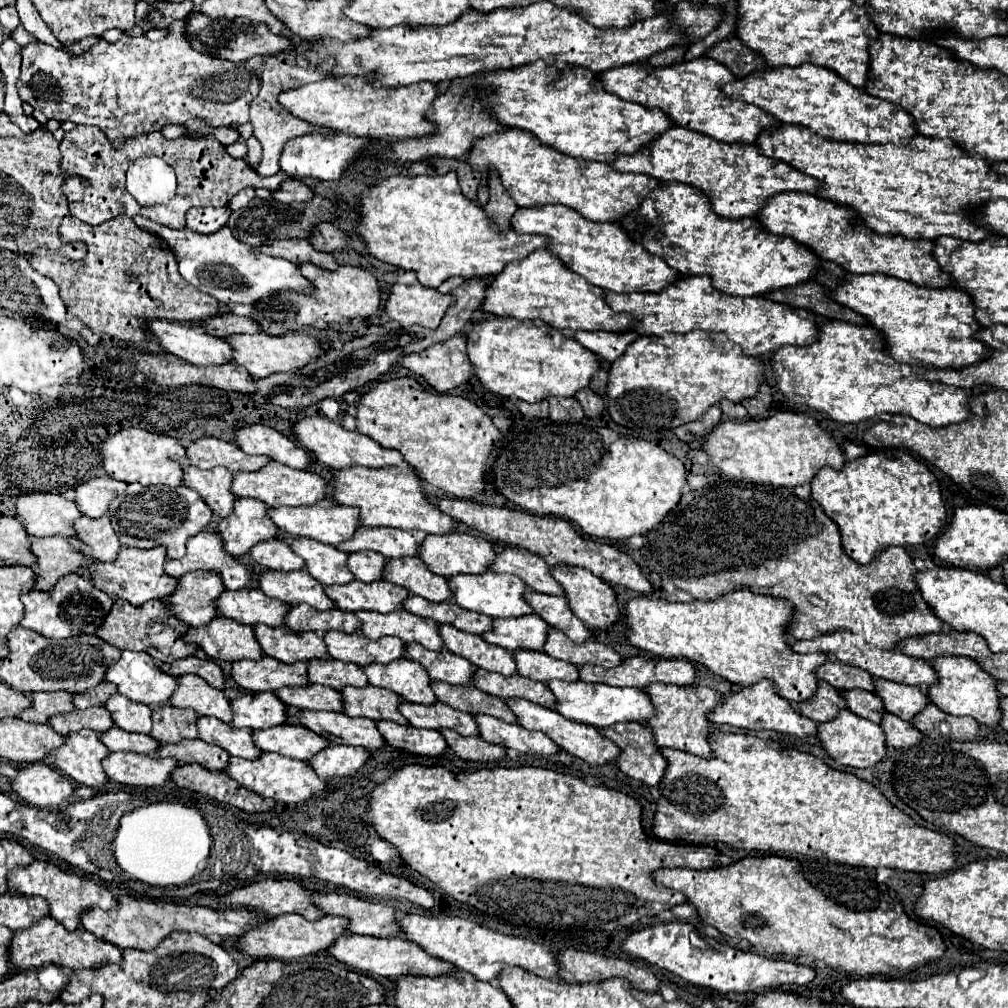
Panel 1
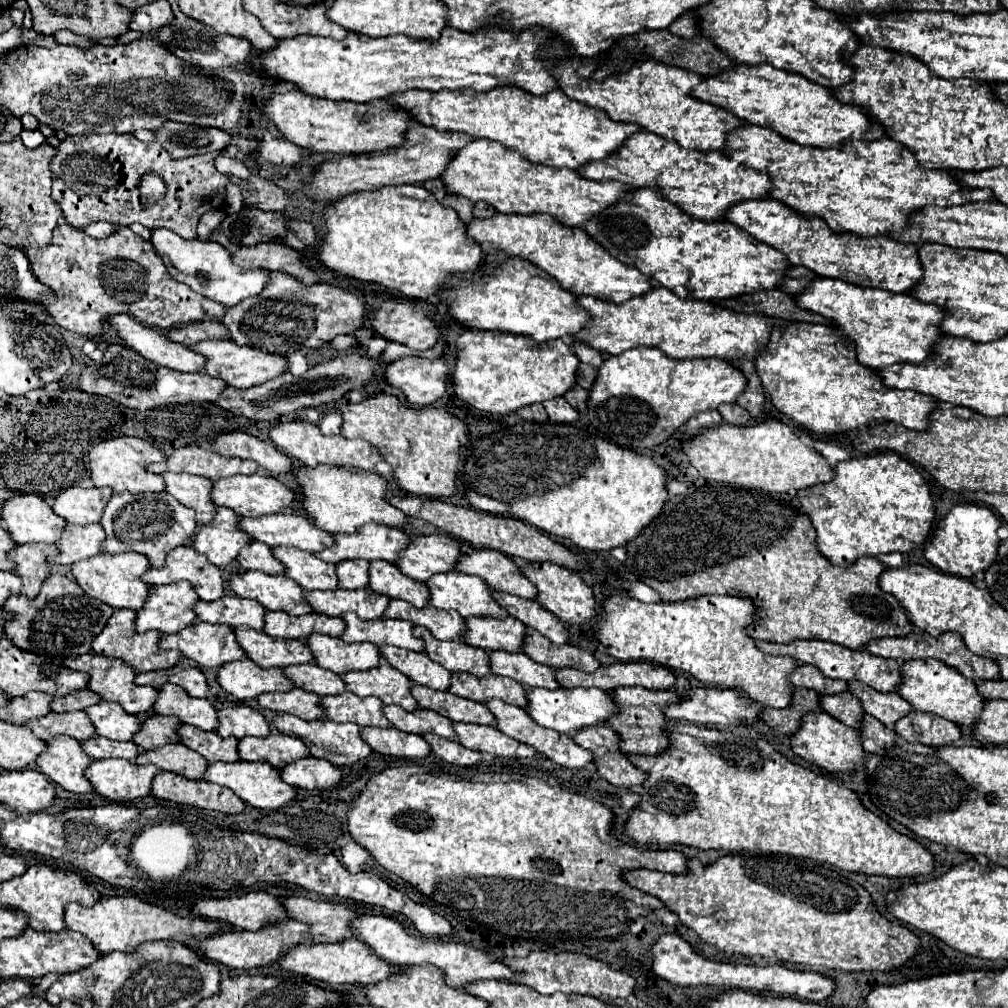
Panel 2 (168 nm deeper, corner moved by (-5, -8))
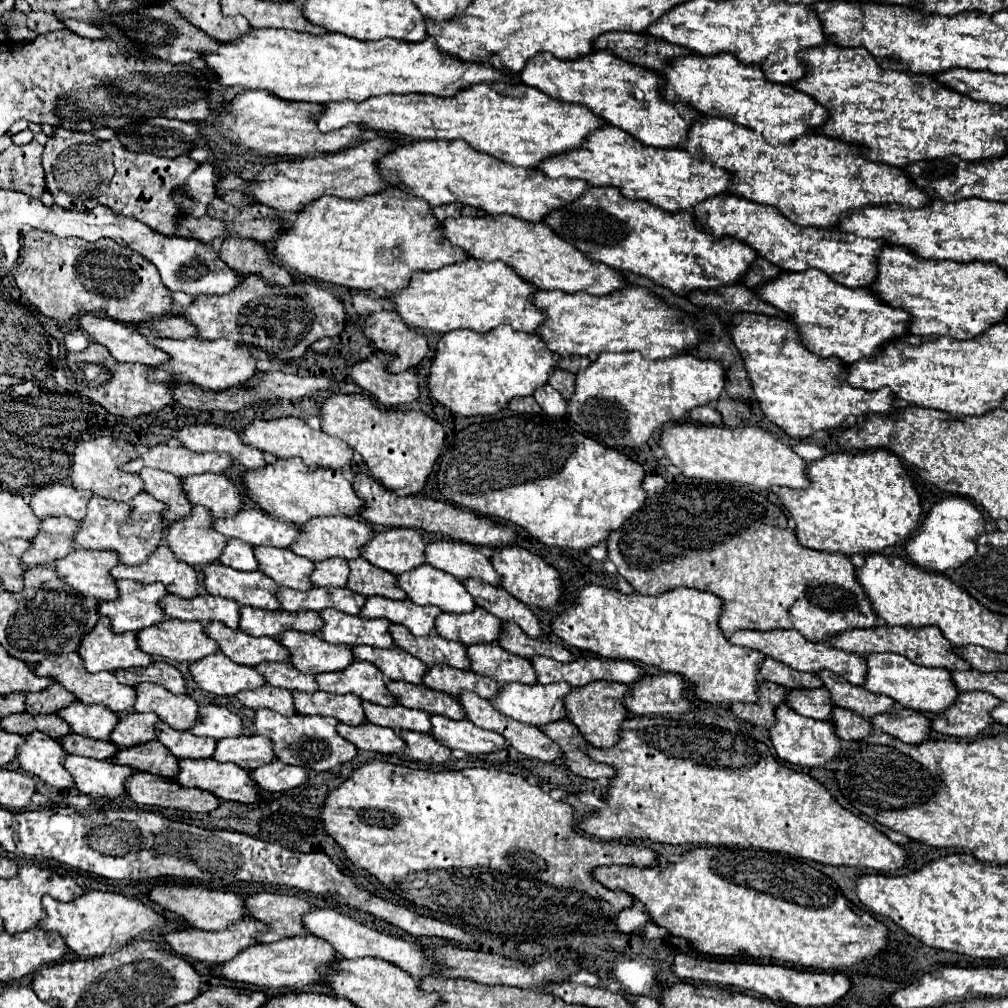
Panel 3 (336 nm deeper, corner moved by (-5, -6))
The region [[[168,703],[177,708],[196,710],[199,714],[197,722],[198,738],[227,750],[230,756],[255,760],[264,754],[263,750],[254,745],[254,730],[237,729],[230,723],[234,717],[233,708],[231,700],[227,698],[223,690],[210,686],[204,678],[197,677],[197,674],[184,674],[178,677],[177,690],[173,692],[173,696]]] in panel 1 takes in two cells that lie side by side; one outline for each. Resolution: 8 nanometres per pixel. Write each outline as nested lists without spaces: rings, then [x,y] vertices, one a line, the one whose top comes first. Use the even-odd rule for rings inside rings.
[[[184,674],[178,677],[177,690],[168,701],[177,708],[196,710],[201,716],[218,718],[221,722],[233,721],[234,713],[231,700],[219,690],[197,674]]]
[[[199,715],[197,728],[199,739],[227,750],[232,757],[255,760],[264,754],[263,750],[254,745],[254,730],[237,729],[231,723],[201,715]]]

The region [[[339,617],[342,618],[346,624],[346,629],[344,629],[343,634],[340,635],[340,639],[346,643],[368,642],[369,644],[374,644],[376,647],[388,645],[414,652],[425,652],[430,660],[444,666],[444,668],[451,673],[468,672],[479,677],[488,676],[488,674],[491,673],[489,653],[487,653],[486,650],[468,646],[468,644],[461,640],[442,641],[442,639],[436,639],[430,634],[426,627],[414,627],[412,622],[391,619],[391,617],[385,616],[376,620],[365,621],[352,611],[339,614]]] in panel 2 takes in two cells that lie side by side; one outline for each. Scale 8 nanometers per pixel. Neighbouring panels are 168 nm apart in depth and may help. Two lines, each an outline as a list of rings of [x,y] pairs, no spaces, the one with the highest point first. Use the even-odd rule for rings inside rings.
[[[352,611],[339,614],[339,617],[346,624],[340,635],[346,643],[368,642],[376,647],[388,645],[414,652],[425,651],[424,641],[413,636],[415,627],[412,622],[385,616],[365,621]]]
[[[415,626],[413,636],[424,641],[424,652],[430,660],[444,666],[451,673],[468,672],[479,677],[491,673],[489,653],[486,650],[468,646],[461,640],[436,639],[422,626]]]

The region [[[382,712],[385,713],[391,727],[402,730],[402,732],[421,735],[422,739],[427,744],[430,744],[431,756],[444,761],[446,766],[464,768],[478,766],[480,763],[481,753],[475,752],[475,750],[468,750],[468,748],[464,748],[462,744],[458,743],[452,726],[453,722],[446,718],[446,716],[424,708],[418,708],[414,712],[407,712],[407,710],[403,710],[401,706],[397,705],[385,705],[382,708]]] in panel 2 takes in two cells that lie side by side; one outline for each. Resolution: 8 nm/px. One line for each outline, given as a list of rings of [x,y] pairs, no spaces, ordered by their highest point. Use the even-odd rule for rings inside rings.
[[[385,705],[382,712],[385,713],[391,727],[402,730],[402,732],[419,735],[431,733],[447,740],[456,740],[452,720],[433,710],[418,708],[414,712],[407,712],[401,706]]]
[[[431,733],[421,734],[421,737],[430,744],[431,756],[444,761],[448,767],[473,767],[480,763],[481,753],[464,748],[457,740],[447,740]]]

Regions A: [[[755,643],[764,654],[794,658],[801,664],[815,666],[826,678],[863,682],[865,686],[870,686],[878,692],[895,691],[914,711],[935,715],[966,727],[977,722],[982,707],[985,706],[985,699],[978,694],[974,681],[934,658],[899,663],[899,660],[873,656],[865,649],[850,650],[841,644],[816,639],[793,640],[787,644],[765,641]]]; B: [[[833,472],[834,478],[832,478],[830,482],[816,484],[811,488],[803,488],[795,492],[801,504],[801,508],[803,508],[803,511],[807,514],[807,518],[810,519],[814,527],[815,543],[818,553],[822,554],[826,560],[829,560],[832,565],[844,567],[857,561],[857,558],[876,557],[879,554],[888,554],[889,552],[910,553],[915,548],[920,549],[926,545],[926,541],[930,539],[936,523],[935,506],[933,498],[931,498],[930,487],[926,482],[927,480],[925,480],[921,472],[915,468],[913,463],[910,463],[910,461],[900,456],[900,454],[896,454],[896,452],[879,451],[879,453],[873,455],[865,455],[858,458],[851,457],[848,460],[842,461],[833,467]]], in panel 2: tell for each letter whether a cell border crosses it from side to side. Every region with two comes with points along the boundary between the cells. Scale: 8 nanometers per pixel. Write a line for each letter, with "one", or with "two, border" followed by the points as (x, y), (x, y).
A: two, border (901, 663), (900, 679), (895, 690)
B: one

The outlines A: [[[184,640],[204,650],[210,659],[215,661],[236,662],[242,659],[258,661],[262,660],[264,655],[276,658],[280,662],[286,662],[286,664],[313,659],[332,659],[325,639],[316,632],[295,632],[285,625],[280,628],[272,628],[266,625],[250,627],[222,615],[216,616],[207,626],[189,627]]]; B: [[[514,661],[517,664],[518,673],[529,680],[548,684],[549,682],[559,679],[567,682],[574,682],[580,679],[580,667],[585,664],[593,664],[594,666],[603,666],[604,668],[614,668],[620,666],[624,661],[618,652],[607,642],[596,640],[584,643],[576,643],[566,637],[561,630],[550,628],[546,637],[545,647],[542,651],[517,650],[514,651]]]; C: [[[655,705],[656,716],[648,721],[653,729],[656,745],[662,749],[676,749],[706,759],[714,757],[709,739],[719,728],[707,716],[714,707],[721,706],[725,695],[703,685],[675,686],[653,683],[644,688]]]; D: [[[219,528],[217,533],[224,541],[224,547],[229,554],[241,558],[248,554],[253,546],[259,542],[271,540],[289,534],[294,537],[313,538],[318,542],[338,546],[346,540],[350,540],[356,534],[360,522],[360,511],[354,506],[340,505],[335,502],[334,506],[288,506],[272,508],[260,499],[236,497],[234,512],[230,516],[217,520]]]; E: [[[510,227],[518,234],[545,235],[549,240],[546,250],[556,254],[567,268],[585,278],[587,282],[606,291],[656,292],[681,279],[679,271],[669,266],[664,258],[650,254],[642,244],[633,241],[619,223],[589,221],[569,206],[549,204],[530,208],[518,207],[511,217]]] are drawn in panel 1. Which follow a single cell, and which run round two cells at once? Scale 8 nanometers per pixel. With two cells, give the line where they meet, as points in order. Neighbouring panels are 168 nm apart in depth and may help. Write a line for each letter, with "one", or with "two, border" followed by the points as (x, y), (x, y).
A: two, border (254, 627), (253, 632), (256, 641), (264, 654)
B: two, border (542, 651), (562, 658), (579, 667)
C: one
D: two, border (272, 508), (269, 511), (269, 519), (281, 535)
E: one

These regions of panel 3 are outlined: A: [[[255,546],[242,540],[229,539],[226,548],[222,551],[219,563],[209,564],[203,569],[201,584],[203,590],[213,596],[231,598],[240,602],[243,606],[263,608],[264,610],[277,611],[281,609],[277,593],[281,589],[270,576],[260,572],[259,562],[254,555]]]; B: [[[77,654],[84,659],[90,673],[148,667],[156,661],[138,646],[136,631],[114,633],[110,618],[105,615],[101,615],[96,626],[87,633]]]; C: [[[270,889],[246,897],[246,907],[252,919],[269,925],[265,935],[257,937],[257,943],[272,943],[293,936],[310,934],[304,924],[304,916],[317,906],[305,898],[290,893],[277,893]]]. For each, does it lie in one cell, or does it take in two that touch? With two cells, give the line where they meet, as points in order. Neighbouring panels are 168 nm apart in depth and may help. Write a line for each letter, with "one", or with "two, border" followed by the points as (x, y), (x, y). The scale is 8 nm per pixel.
A: two, border (218, 563), (241, 570), (259, 569)
B: one
C: one

